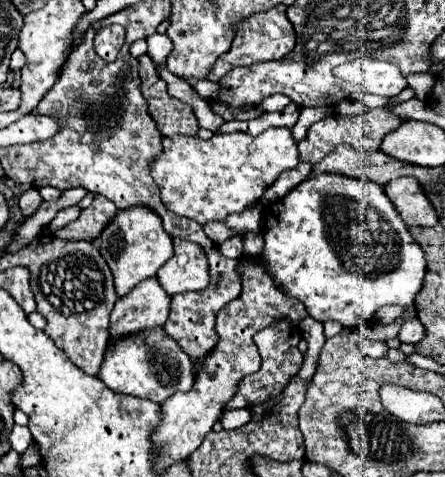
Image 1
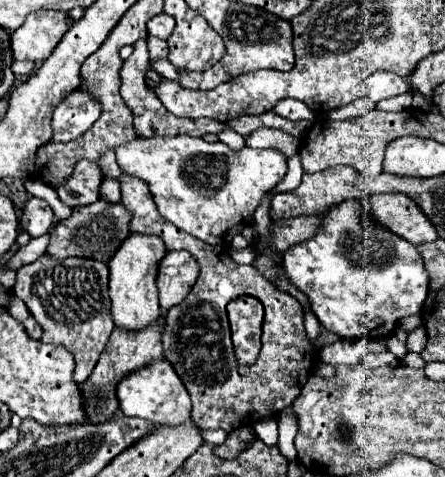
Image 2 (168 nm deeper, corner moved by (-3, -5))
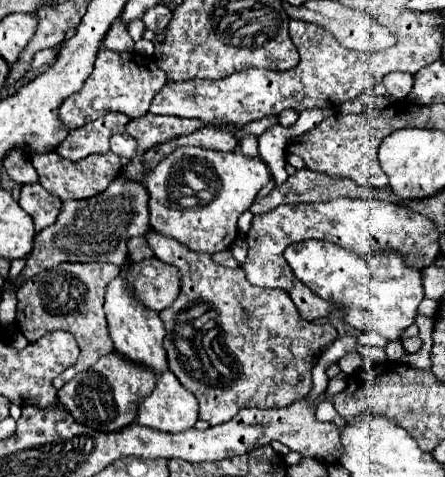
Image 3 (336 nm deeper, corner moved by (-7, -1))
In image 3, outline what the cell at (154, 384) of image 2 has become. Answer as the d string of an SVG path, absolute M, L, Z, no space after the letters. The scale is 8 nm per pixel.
M165 370L155 390L139 400L137 422L155 430L183 432L197 422L197 400L181 386L171 370Z

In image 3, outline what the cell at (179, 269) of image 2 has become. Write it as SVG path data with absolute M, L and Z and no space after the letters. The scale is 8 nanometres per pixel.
M149 258L131 268L129 284L133 294L143 300L147 308L157 312L169 308L181 292L179 268L159 258Z

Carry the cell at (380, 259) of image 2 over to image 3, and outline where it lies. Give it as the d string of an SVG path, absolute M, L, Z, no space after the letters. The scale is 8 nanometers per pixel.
M305 240L295 248L287 248L285 260L293 268L297 280L345 312L345 324L361 332L377 332L387 340L397 340L401 332L415 322L417 306L425 298L423 272L411 268L405 262L405 254L395 254L395 250L359 256L333 242Z

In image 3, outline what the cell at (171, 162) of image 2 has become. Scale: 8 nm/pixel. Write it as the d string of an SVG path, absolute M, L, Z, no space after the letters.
M115 134L111 138L111 152L129 158L121 176L137 180L149 194L151 226L191 250L221 252L237 238L237 220L255 202L257 192L269 184L271 170L261 158L251 158L239 152L217 152L199 146L181 146L155 168L145 168L145 154L137 150L137 140L129 134Z

